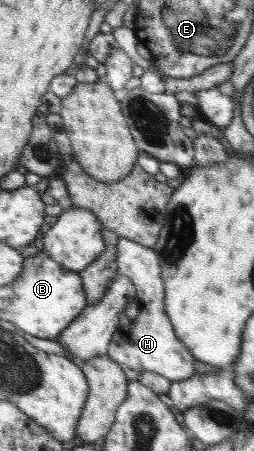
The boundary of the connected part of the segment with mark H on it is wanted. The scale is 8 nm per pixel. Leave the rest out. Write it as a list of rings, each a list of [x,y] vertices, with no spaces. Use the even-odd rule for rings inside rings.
[[[120,238],[116,267],[118,274],[127,276],[134,284],[140,311],[137,317],[131,320],[132,325],[128,331],[116,329],[107,347],[108,356],[122,366],[127,382],[137,380],[143,371],[160,373],[171,382],[192,377],[196,373],[194,357],[174,333],[175,327],[164,311],[164,280],[154,249]]]

